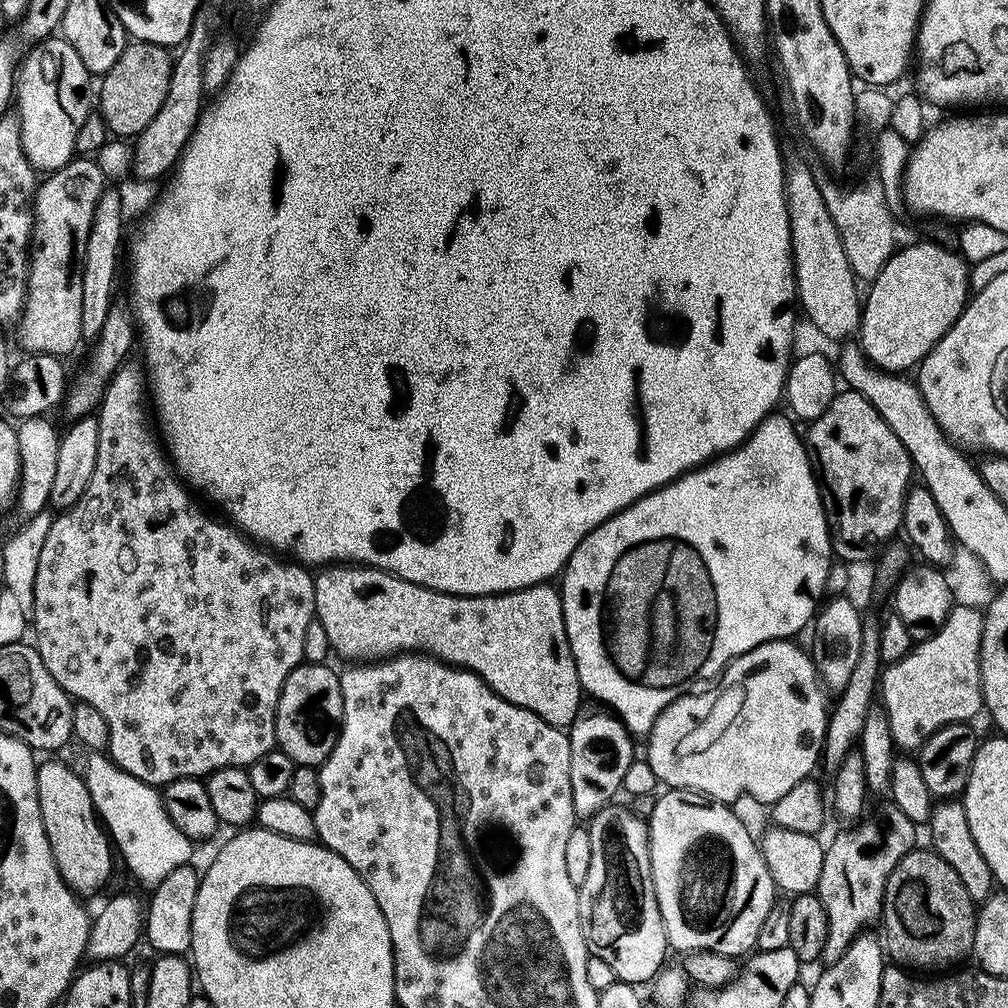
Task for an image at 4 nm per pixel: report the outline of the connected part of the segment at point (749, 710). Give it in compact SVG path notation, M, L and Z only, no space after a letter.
M767 640L754 646L746 654L733 658L715 683L705 687L708 688L705 692L679 696L660 711L646 737L646 761L661 785L684 788L721 802L749 796L752 800L765 800L765 805L771 806L782 794L794 790L798 782L813 775L816 760L818 764L824 751L830 700L811 655L792 643L796 642Z

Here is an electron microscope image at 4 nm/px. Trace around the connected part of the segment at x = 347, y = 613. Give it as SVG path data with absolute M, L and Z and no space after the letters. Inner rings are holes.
M341 562L321 567L315 573L314 606L316 607L314 619L322 622L322 627L326 630L326 638L330 638L332 652L335 655L345 656L348 662L375 662L401 654L427 654L435 656L437 660L442 660L446 664L452 664L455 668L464 668L468 672L473 672L478 678L482 678L486 682L486 686L490 686L490 690L497 692L506 702L510 702L514 706L522 706L522 710L530 710L534 714L538 714L538 718L542 718L542 722L546 722L555 728L567 729L568 724L574 723L575 720L577 723L578 717L581 715L582 703L580 704L580 696L582 697L582 689L578 678L578 670L566 634L560 593L551 583L535 584L529 588L520 588L517 592L495 592L493 596L452 596L449 592L439 592L421 584L406 582L394 574L382 571L380 568L369 568Z

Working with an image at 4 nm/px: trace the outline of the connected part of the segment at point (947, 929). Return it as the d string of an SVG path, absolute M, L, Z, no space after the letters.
M915 848L890 870L884 891L883 924L882 947L893 965L905 970L938 970L971 953L976 904L945 859L933 849Z

